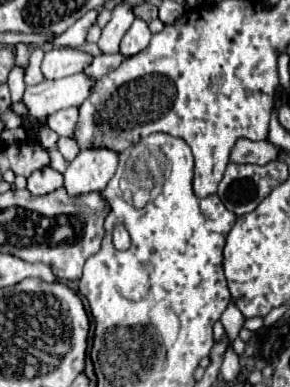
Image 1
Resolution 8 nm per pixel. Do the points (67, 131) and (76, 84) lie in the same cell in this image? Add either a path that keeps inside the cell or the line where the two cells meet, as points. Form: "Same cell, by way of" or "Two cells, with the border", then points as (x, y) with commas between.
Two cells, with the border (45, 123), (45, 120), (49, 115), (52, 115), (57, 111), (61, 111), (61, 109), (68, 109), (69, 107), (74, 106), (78, 108)

